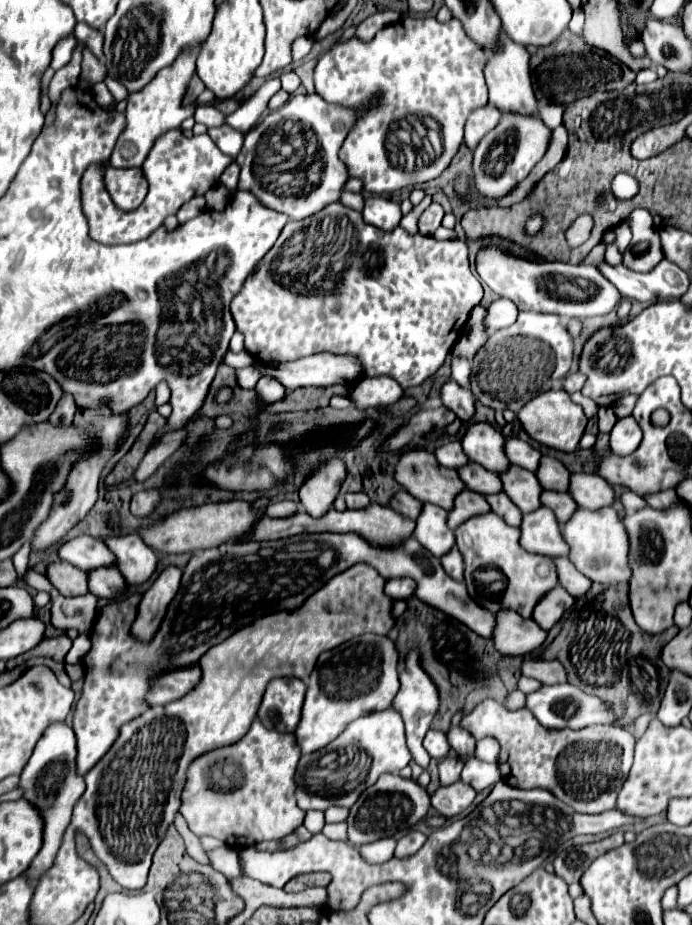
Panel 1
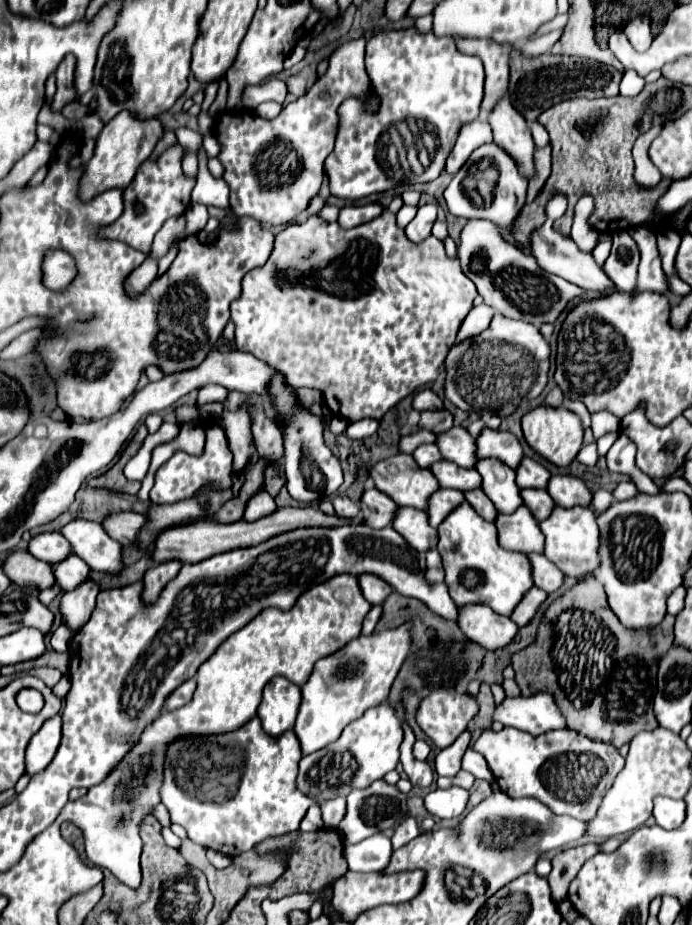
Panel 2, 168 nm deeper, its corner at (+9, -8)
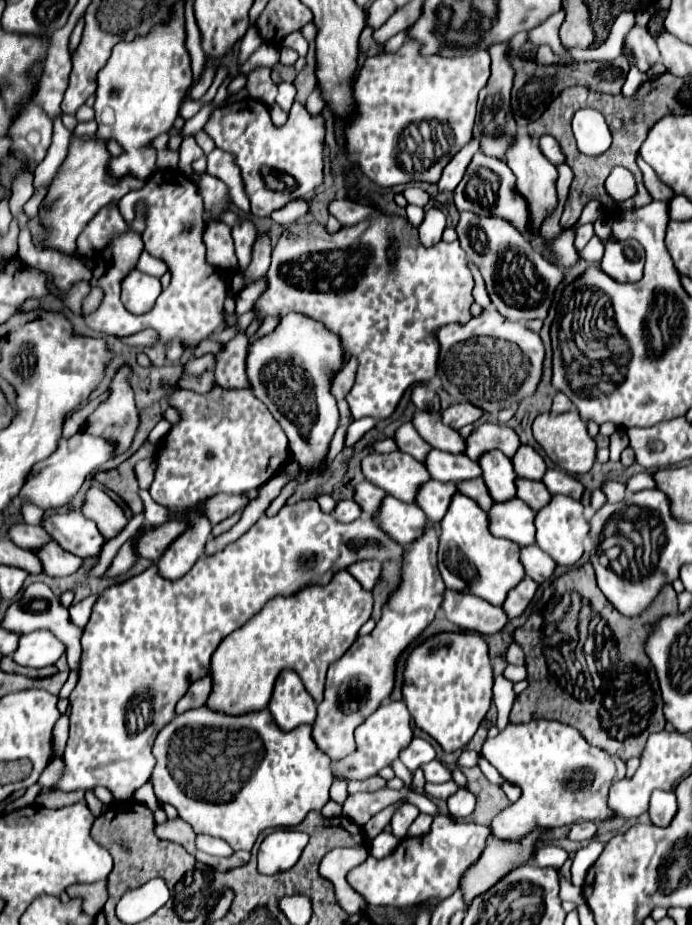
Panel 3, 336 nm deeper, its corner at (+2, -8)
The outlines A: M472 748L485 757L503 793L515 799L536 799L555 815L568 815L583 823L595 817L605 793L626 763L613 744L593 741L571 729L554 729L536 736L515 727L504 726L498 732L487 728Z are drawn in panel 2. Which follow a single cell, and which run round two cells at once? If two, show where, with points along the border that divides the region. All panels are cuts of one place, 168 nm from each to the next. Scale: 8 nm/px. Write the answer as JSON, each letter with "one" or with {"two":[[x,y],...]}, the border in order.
{"A":"one"}

